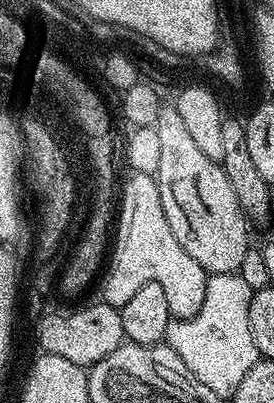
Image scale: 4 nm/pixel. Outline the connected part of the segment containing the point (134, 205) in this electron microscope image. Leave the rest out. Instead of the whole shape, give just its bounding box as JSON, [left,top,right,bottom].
[100,171,207,319]

